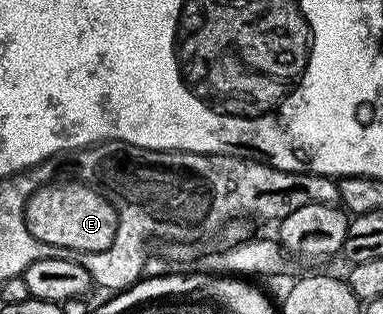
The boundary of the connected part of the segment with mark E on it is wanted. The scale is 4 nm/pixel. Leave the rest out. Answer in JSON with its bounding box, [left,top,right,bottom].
[25,180,118,253]

